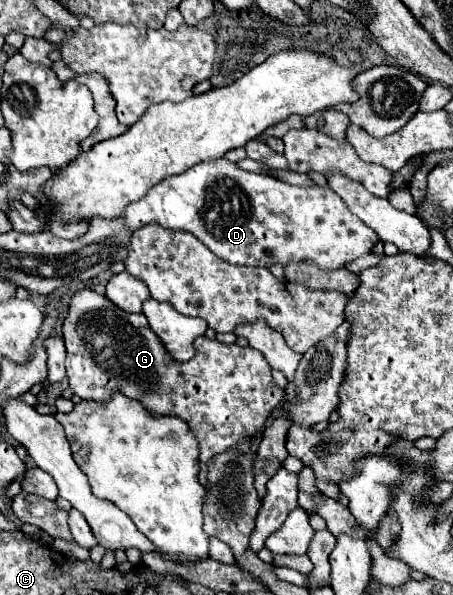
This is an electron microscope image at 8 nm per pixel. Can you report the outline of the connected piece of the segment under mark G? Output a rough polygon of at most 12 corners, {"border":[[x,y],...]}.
{"border":[[93,290],[63,320],[83,400],[117,388],[179,416],[207,462],[283,400],[253,348],[203,336],[175,362],[143,314]]}

